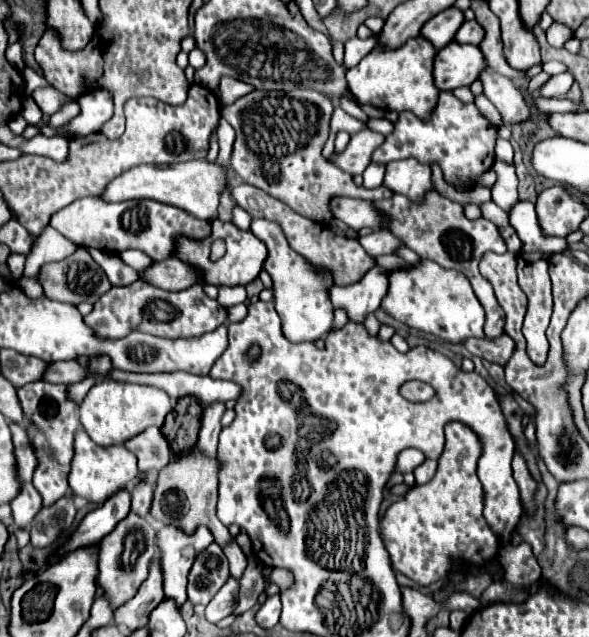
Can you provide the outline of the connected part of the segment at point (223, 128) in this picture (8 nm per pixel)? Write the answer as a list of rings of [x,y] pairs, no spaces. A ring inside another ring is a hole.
[[[219,119],[219,129],[217,129],[217,137],[219,137],[219,165],[223,163],[229,163],[229,155],[231,155],[231,145],[233,145],[233,139],[235,139],[235,133],[233,133],[233,127],[223,119]]]

